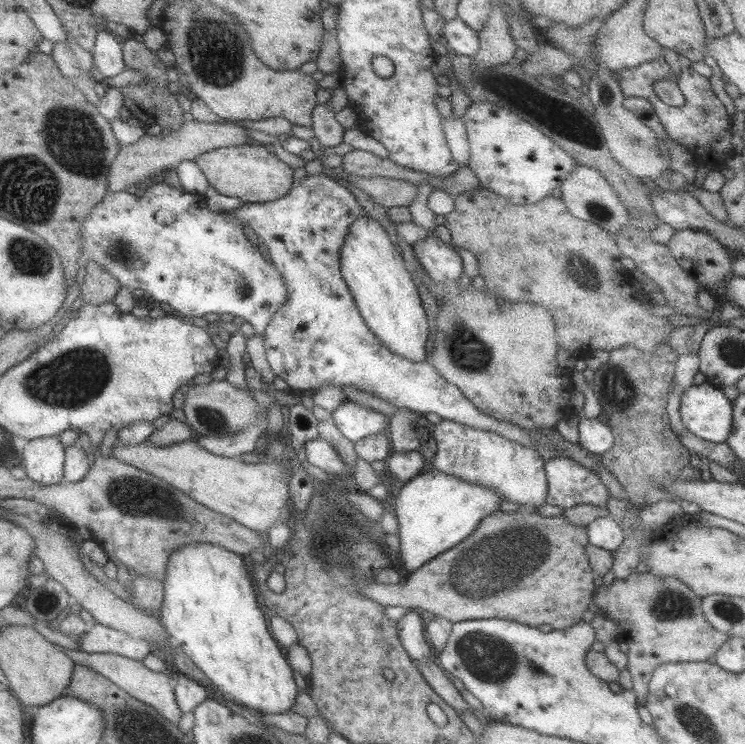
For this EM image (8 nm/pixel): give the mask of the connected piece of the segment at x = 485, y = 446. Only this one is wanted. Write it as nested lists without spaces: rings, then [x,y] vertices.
[[[442,419],[435,425],[434,438],[438,450],[433,467],[440,472],[492,487],[505,500],[522,504],[525,510],[534,511],[545,504],[548,490],[545,461],[535,448],[524,446],[497,432],[448,419]]]

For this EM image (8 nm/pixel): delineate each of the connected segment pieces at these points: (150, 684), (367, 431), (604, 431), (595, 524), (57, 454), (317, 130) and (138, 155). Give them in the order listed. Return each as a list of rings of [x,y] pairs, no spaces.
[[[76,654],[74,663],[93,669],[111,680],[116,686],[125,690],[132,698],[137,698],[155,708],[169,722],[178,725],[183,712],[176,702],[174,678],[166,672],[152,672],[140,660],[132,660],[118,654]]]
[[[346,401],[331,412],[331,418],[338,430],[353,443],[367,436],[380,434],[389,428],[390,417],[375,411],[372,407]]]
[[[596,418],[579,419],[579,445],[594,454],[604,454],[615,443],[611,428]]]
[[[611,515],[595,518],[586,527],[589,543],[609,551],[616,551],[625,539],[625,530]]]
[[[57,436],[29,440],[21,457],[33,481],[50,486],[64,481],[65,447]]]
[[[318,104],[312,110],[312,130],[321,146],[332,148],[344,142],[345,130],[335,118],[327,104]]]
[[[192,119],[180,126],[178,131],[172,131],[168,136],[148,136],[144,134],[138,142],[122,146],[116,160],[112,164],[108,176],[108,189],[110,193],[123,192],[130,186],[138,184],[148,178],[166,172],[172,167],[178,167],[186,160],[194,161],[200,155],[214,149],[224,147],[243,146],[253,144],[246,134],[246,128],[233,123],[199,122]]]

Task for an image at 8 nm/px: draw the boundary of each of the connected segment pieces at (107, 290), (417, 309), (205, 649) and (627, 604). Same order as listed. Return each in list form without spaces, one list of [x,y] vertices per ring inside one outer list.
[[[98,263],[85,264],[85,281],[81,286],[80,298],[84,303],[112,301],[120,290],[121,282]]]
[[[366,215],[351,222],[344,236],[344,246],[340,250],[340,268],[342,276],[354,297],[368,328],[381,340],[381,343],[394,354],[409,358],[414,362],[426,360],[426,341],[428,340],[428,321],[422,305],[418,288],[412,280],[410,267],[404,265],[403,256],[396,250],[388,232],[378,220]]]
[[[209,542],[185,544],[169,554],[163,580],[165,596],[161,623],[169,635],[171,646],[186,654],[212,681],[212,690],[219,696],[264,714],[290,711],[300,689],[286,651],[272,637],[264,612],[258,606],[254,578],[242,555]]]
[[[650,569],[646,572],[634,571],[626,578],[615,577],[610,584],[604,583],[595,590],[597,613],[616,621],[620,625],[621,633],[618,639],[629,643],[628,671],[633,678],[633,689],[637,694],[638,705],[645,706],[649,682],[656,668],[665,663],[704,662],[724,646],[729,636],[715,630],[706,620],[701,606],[701,598],[694,594],[684,582],[674,575],[659,575]]]

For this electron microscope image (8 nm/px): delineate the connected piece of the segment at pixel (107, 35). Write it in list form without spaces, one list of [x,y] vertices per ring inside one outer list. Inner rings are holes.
[[[112,27],[106,31],[97,32],[93,46],[93,64],[103,74],[103,83],[107,79],[116,77],[124,70],[123,42],[116,40]]]

